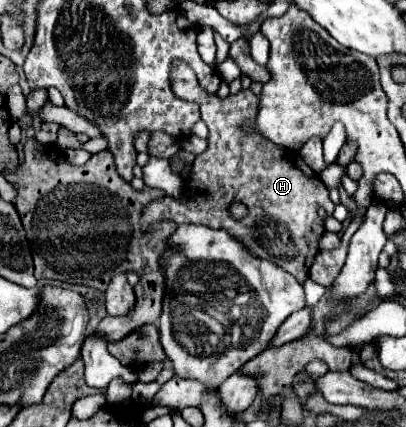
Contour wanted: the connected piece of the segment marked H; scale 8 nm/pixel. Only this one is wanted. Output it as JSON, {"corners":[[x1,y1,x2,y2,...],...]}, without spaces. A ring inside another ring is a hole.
{"corners":[[177,61,173,71,173,91,177,91,179,97,201,105,201,119,209,127,207,149,195,157,193,177,183,185,183,193,189,195,189,205,185,205,185,201,163,197,161,201,149,203,143,213,143,223,151,225,159,219,173,219,175,223,201,223,213,229,225,229,229,235,243,241,257,257,269,259,293,273,297,281,305,281,317,255,317,241,325,231,317,209,325,207,327,213,333,213,327,187,297,151,281,149,261,137,255,129,245,129,245,121,257,117,259,105,259,99,251,89,229,95,227,99,217,99,197,85,195,73,185,63],[235,199,249,207,249,217,243,221,235,221,227,211,229,203]]}

